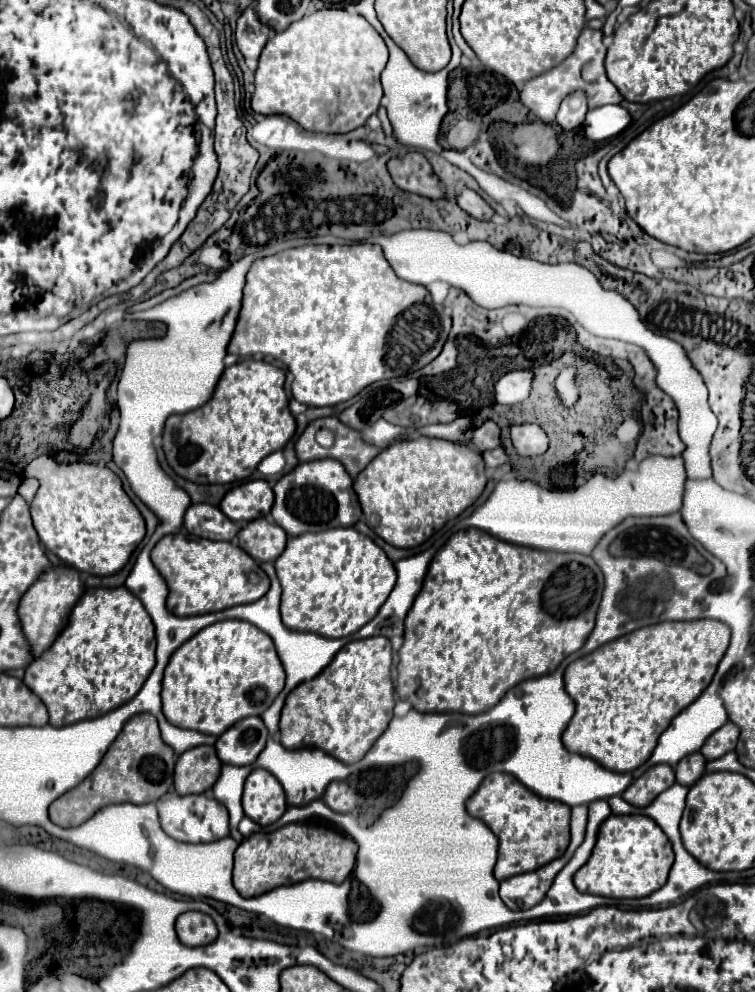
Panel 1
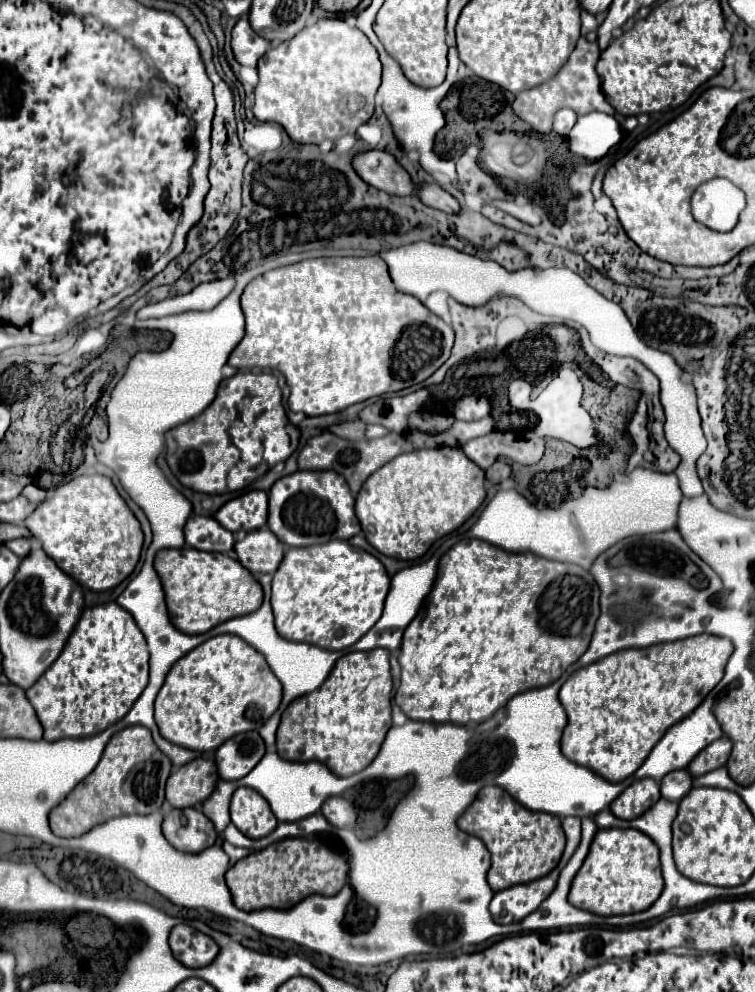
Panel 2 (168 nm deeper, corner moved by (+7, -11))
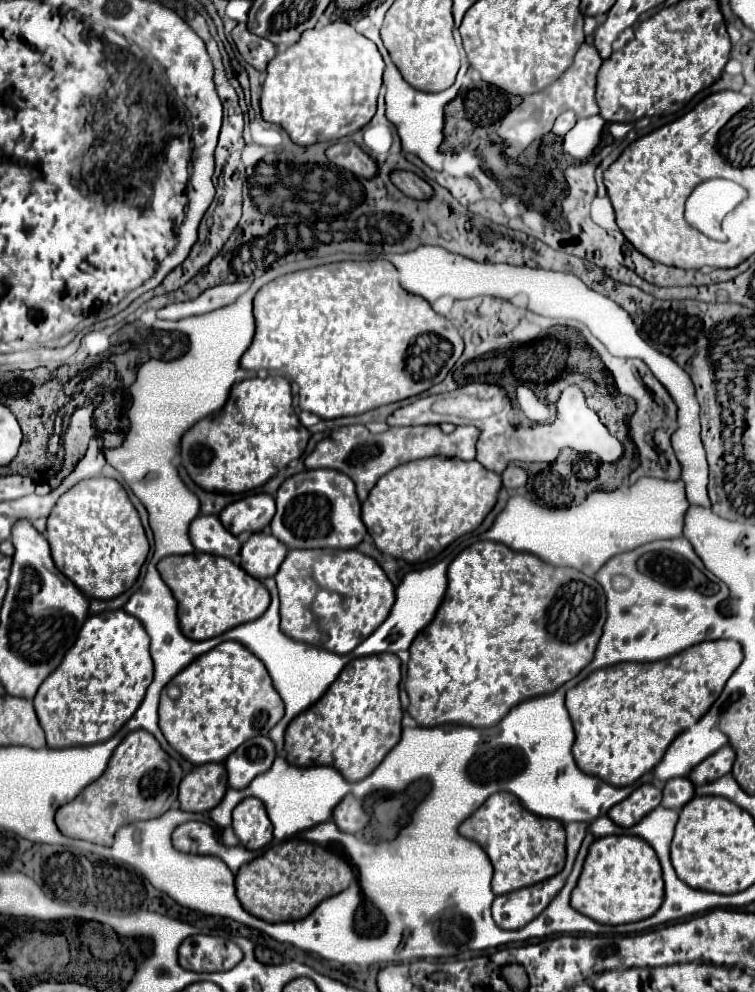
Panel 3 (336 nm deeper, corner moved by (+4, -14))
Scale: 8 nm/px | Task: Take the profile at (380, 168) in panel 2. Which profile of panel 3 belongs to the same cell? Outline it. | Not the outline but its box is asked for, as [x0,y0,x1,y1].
[326,142,378,178]

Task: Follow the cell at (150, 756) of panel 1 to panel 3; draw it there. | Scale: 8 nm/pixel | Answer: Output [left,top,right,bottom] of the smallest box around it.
[56,732,180,844]

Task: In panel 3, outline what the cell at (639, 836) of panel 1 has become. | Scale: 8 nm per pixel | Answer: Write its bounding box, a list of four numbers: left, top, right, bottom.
[570,836,662,924]

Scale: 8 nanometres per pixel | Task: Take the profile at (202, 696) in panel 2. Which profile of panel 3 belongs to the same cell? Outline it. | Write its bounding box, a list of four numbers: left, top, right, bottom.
[160,642,284,764]

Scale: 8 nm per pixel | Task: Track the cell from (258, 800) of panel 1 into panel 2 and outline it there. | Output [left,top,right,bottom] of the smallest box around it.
[231,787,277,839]

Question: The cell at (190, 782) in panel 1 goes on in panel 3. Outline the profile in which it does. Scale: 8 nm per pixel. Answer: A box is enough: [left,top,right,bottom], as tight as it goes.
[178,764,228,812]

